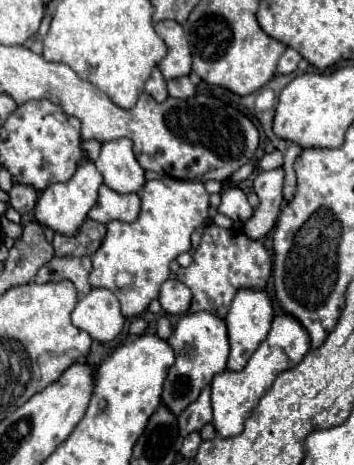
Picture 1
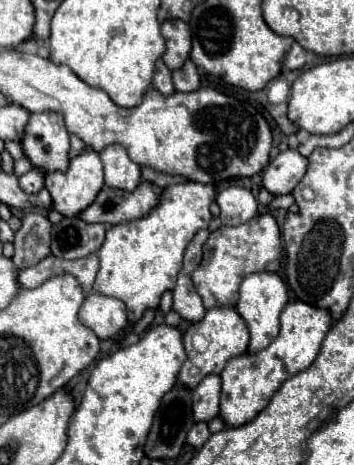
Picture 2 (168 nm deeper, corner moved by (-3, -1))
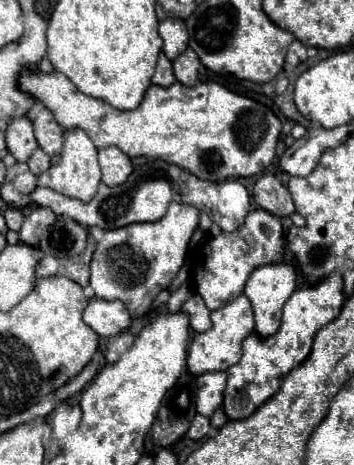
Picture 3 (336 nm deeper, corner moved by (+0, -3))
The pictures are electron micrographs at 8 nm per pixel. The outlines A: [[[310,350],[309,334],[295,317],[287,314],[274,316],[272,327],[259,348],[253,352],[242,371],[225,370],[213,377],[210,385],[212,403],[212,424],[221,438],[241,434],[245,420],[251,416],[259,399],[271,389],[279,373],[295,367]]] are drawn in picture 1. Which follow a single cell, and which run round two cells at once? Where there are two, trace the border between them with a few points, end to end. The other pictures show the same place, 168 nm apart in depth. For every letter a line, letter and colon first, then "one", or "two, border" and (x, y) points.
A: one

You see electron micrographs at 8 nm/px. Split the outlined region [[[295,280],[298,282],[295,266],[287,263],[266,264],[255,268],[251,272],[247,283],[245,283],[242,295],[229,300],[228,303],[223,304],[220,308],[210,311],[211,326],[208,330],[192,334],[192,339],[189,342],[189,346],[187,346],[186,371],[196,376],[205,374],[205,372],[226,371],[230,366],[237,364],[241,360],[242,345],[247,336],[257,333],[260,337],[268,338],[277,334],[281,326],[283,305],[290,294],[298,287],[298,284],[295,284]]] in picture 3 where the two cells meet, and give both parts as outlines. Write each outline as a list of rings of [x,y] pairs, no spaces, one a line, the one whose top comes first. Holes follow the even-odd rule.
[[[287,263],[281,264],[266,264],[255,268],[251,272],[247,283],[245,283],[242,295],[251,303],[254,319],[254,333],[260,337],[268,338],[277,334],[281,326],[282,308],[290,294],[296,290],[298,284],[295,266]]]
[[[237,296],[220,308],[210,311],[211,326],[208,330],[192,334],[187,346],[186,371],[196,376],[205,372],[223,372],[242,358],[242,345],[254,333],[251,303],[245,296]]]

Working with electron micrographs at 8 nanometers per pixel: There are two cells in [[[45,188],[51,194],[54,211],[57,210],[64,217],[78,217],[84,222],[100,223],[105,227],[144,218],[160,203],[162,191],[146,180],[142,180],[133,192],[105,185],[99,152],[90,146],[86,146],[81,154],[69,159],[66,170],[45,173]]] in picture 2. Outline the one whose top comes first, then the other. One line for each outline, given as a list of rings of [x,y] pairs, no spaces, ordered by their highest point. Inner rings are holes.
[[[86,146],[81,154],[69,159],[68,168],[64,171],[55,170],[45,173],[45,188],[50,192],[53,201],[53,210],[64,217],[77,217],[82,210],[96,199],[100,189],[105,186],[103,165],[99,152]]]
[[[142,180],[133,192],[105,185],[94,202],[77,217],[84,222],[104,224],[105,227],[144,218],[160,203],[161,191],[146,180]]]

